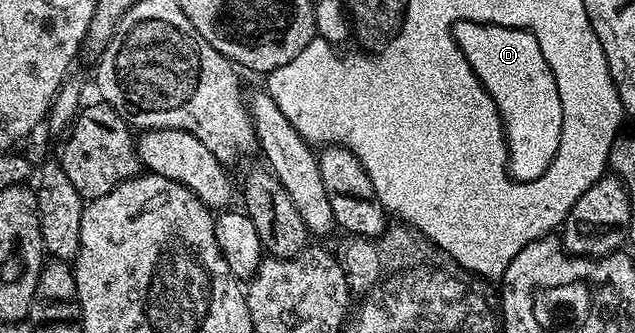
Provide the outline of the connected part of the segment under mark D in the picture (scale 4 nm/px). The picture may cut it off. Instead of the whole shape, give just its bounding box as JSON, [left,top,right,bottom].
[452,19,564,183]

